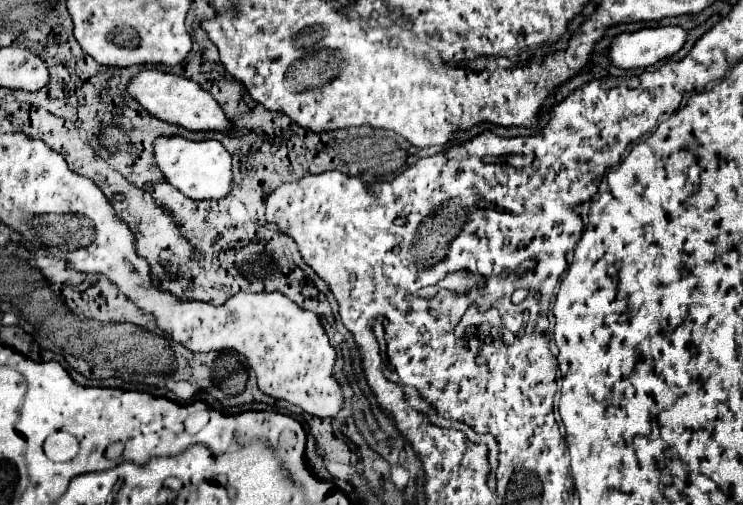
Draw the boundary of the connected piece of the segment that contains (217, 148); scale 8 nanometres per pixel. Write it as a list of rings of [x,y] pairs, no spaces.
[[[184,137],[156,139],[154,155],[168,183],[190,199],[222,199],[228,197],[232,191],[232,179],[234,179],[232,155],[216,139],[208,141],[188,141]]]

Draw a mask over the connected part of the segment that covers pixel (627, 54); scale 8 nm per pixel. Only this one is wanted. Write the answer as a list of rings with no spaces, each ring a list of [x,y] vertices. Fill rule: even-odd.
[[[648,27],[614,37],[610,61],[622,69],[650,67],[678,53],[686,43],[688,31],[682,27]]]

